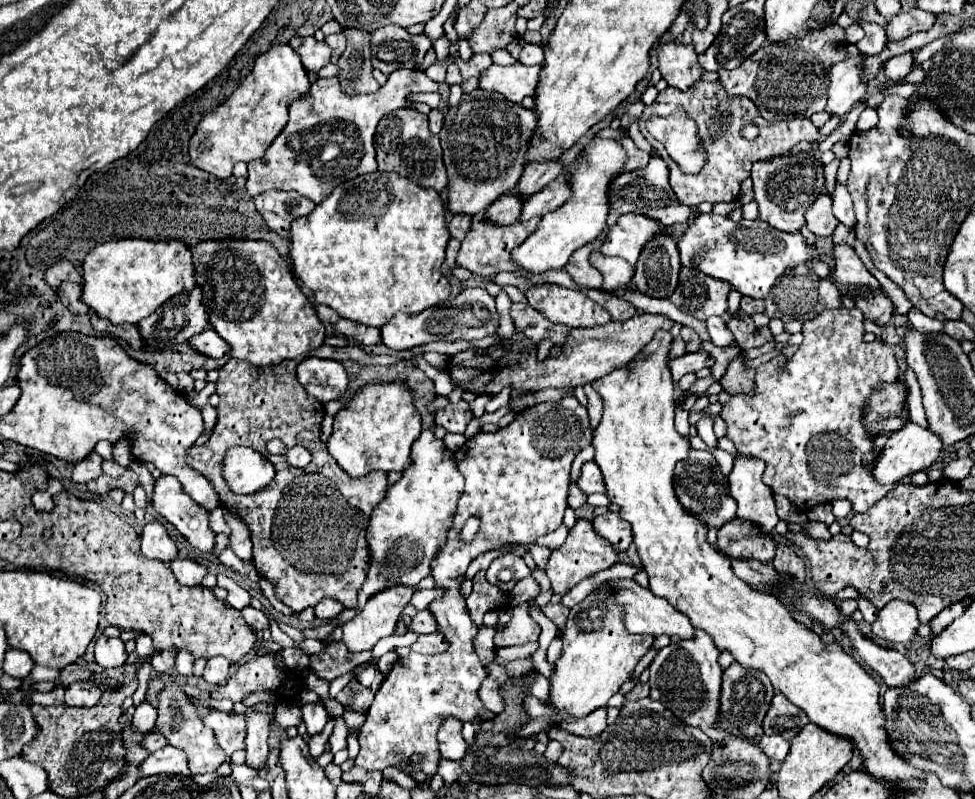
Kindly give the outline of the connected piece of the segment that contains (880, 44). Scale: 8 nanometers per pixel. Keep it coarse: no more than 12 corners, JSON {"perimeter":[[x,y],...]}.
{"perimeter":[[860,23],[864,37],[856,43],[860,53],[876,55],[884,49],[882,25]]}

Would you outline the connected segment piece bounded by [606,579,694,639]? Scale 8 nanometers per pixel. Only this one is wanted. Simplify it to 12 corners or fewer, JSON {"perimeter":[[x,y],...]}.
{"perimeter":[[634,579],[606,581],[630,633],[694,637],[686,615]]}

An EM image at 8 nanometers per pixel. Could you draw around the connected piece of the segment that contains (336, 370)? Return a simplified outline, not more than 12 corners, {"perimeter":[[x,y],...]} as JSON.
{"perimeter":[[308,357],[296,377],[320,403],[340,399],[348,387],[342,363]]}

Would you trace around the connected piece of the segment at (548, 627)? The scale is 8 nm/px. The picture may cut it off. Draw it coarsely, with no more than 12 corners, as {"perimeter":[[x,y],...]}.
{"perimeter":[[534,601],[528,603],[532,619],[542,627],[540,647],[546,651],[550,639],[556,637],[558,627],[540,613]]}

